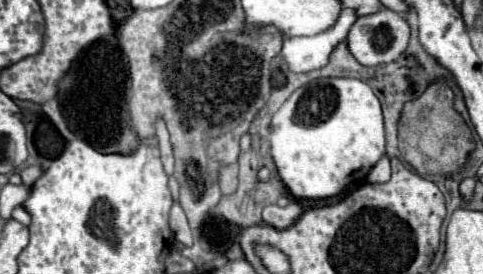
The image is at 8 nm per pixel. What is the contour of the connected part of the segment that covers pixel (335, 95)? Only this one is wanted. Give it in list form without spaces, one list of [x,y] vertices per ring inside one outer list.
[[[318,78],[298,88],[272,116],[270,156],[274,166],[294,198],[322,200],[336,196],[354,180],[366,178],[370,168],[384,154],[382,108],[372,88],[356,78]]]

